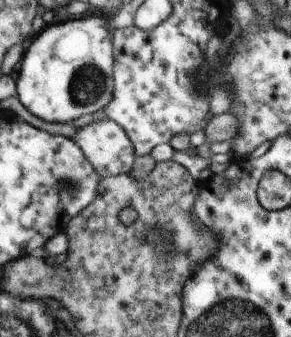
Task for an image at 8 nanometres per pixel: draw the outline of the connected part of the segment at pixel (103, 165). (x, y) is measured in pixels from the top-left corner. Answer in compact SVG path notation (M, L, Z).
M110 118L78 128L73 140L101 177L128 174L133 168L132 142L124 128Z

